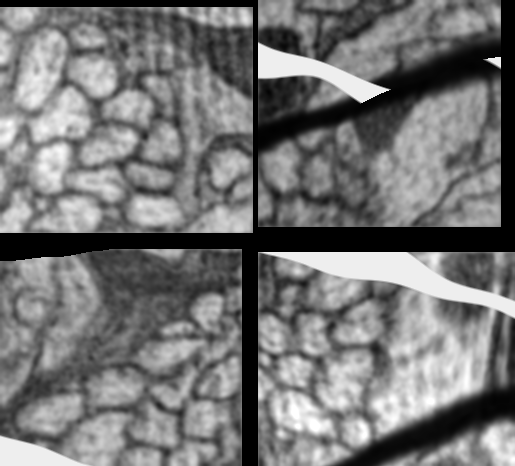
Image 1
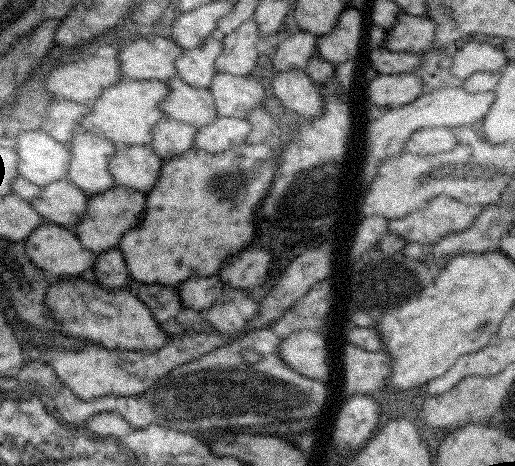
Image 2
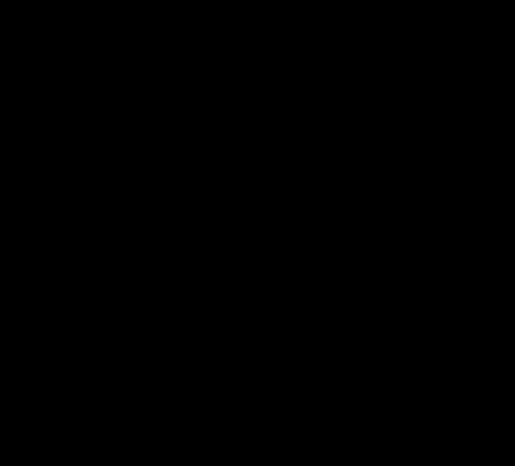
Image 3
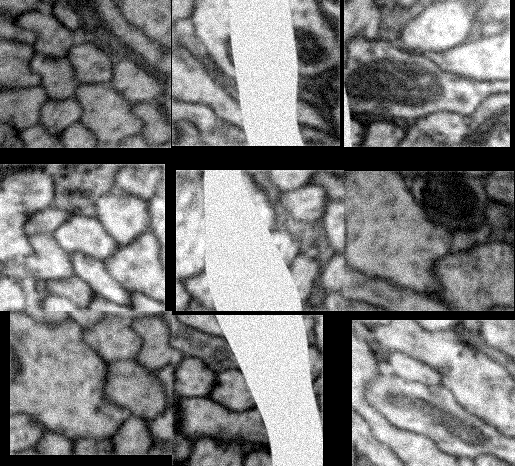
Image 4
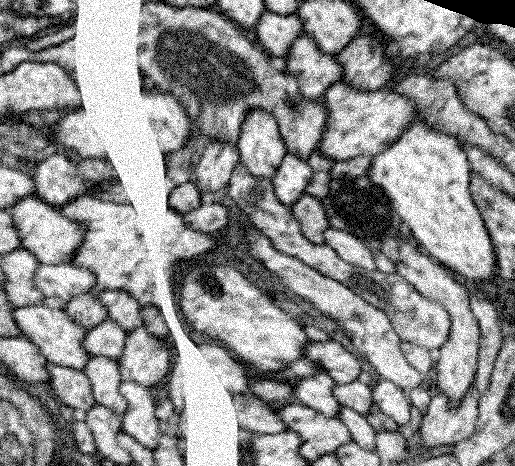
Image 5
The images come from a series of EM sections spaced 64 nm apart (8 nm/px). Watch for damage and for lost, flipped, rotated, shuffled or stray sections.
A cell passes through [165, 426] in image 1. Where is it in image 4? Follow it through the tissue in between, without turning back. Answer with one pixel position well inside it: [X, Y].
[58, 116]

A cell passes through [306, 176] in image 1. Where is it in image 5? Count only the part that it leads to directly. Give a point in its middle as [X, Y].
[319, 184]

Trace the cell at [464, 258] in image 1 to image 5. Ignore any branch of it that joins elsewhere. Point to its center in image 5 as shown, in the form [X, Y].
[138, 252]

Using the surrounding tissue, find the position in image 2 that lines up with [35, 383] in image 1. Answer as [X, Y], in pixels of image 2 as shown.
[57, 45]

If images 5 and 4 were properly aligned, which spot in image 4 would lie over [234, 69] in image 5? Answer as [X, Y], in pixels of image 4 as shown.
[358, 89]

